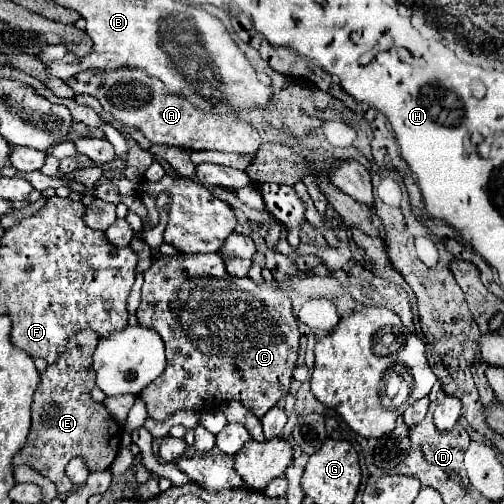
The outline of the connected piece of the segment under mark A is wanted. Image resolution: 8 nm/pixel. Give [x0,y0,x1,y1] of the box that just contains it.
[66,69,260,155]

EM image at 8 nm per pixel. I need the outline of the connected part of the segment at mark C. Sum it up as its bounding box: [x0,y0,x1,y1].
[136,253,300,421]

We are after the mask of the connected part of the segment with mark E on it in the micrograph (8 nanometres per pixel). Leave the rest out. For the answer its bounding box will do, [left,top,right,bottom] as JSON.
[14,329,120,495]

